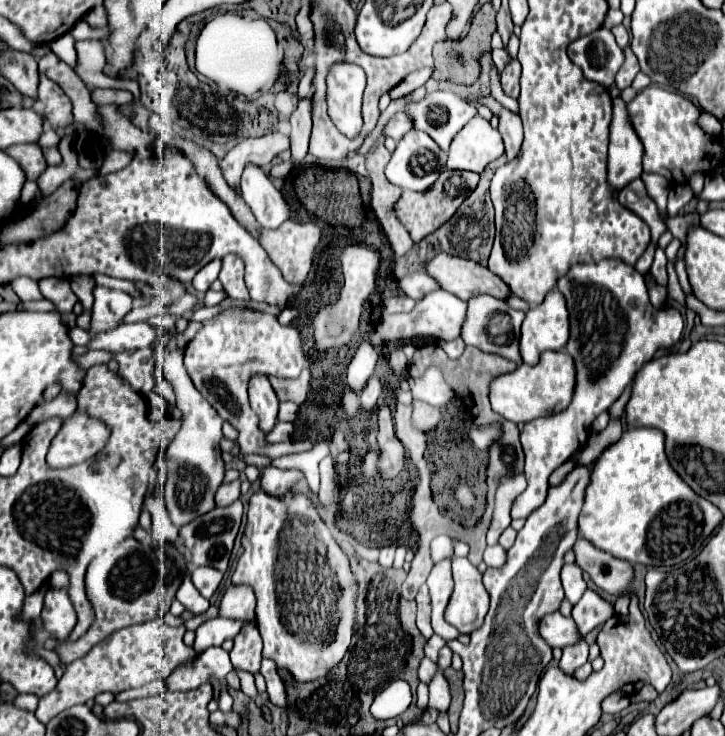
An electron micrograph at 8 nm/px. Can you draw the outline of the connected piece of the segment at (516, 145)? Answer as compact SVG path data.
M467 94L467 100L473 104L481 104L487 106L493 114L497 114L499 118L499 132L505 144L505 156L507 160L513 160L521 148L523 142L523 128L521 128L521 118L507 110L505 106L501 106L493 96L481 96L481 94Z

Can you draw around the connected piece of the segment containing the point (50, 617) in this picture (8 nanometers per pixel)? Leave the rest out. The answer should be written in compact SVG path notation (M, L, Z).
M49 588L43 600L43 612L41 612L41 620L43 620L43 628L59 638L59 640L67 640L69 632L73 630L77 616L73 610L73 604L69 600L69 592L67 588Z

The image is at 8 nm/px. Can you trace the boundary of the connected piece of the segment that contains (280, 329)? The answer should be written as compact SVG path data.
M227 310L207 322L199 334L189 342L185 350L185 368L195 384L195 388L209 400L223 420L229 420L239 430L239 460L243 462L249 454L263 454L269 458L279 458L283 454L308 451L315 440L287 440L281 444L267 442L267 434L261 432L257 414L251 410L247 400L247 382L251 374L279 374L283 378L297 378L309 360L303 352L301 332L295 326L281 326L275 316L251 312L251 310Z

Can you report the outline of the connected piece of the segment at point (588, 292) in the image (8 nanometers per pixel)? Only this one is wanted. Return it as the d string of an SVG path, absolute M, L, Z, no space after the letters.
M605 260L599 264L575 264L559 282L557 290L565 296L571 316L571 338L565 350L577 366L577 386L569 408L549 418L537 418L525 424L521 444L525 452L527 490L517 496L511 518L527 518L543 504L549 488L549 476L565 460L569 460L581 444L587 442L593 420L605 412L659 348L679 342L685 322L677 308L655 310L649 302L643 274L621 260Z

